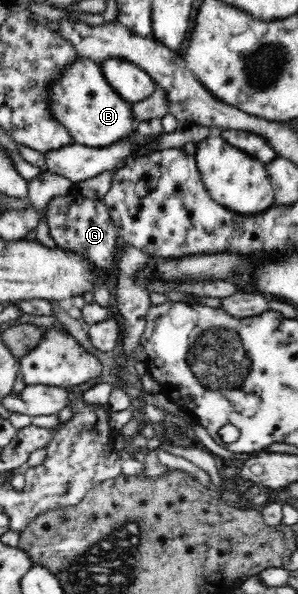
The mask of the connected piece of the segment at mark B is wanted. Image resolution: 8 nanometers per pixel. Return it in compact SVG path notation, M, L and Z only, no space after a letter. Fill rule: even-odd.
M78 58L67 65L58 80L49 85L49 104L52 115L73 136L75 144L90 148L113 145L135 133L136 118L132 113L132 103L121 98L103 76L98 62Z

